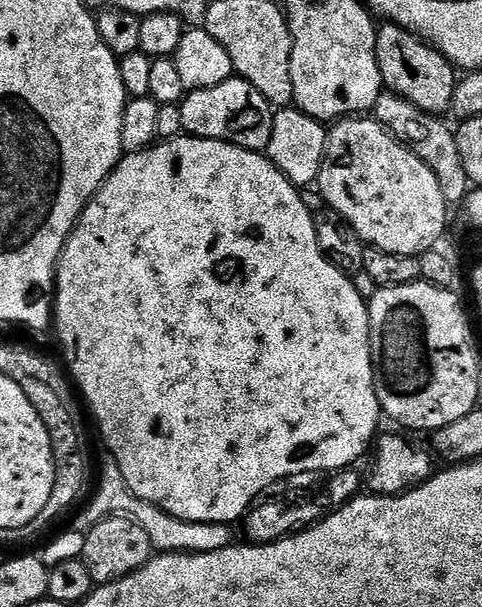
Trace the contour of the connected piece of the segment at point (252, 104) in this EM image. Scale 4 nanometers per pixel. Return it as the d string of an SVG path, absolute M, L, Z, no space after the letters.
M238 75L215 87L188 92L178 106L183 133L193 137L217 139L233 143L237 147L263 151L273 135L276 110L267 102L265 95L261 95L261 91L253 87L253 83Z

